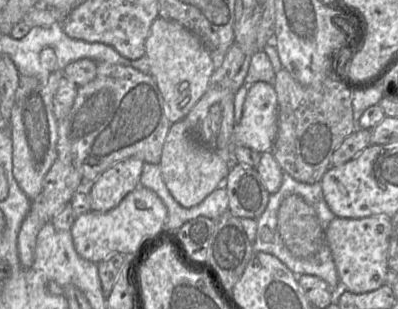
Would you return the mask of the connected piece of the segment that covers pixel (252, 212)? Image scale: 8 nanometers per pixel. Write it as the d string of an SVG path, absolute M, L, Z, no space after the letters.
M233 164L223 185L228 197L227 213L240 218L257 220L266 210L271 193L264 187L255 168Z

